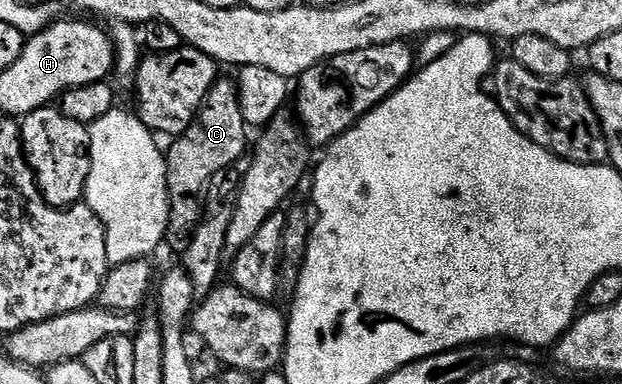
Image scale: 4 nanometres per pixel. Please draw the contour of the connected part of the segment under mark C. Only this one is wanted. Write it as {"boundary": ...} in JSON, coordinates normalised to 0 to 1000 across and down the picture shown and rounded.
{"boundary":[[[355,198],[338,227],[338,237],[334,240],[334,245],[331,247],[331,258],[328,260],[328,276],[323,279],[322,292],[315,299],[315,307],[309,313],[309,328],[305,328],[305,333],[296,346],[288,349],[288,354],[285,354],[281,365],[278,365],[283,370],[280,370],[278,378],[273,383],[268,380],[267,388],[267,417],[270,422],[270,516],[277,523],[277,560],[270,573],[270,615],[267,620],[268,635],[272,641],[277,635],[278,643],[285,648],[285,654],[294,654],[301,648],[304,633],[307,633],[309,628],[309,612],[310,607],[314,607],[317,586],[323,583],[325,557],[330,552],[331,544],[330,526],[325,521],[325,516],[330,510],[328,490],[331,490],[341,469],[342,479],[342,474],[346,474],[349,464],[352,464],[355,453],[359,453],[362,445],[367,445],[367,440],[371,443],[375,432],[378,432],[379,422],[387,417],[387,411],[394,406],[395,391],[400,385],[402,378],[402,357],[399,367],[399,344],[402,344],[402,328],[399,326],[395,310],[391,305],[389,268],[386,266],[384,227],[381,221],[381,214],[375,208],[375,203],[371,211],[370,203]]]}

